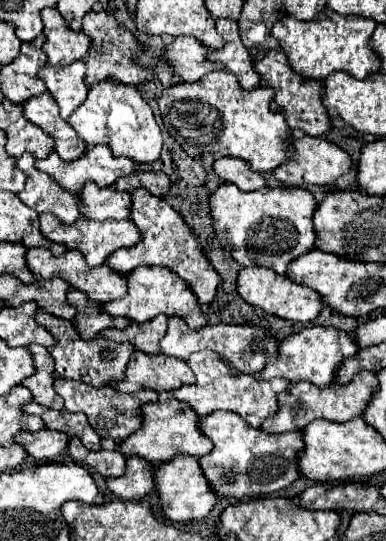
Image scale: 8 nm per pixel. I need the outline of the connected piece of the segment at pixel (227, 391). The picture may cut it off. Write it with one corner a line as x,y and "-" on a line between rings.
197,352
191,358
187,358
187,366
193,370
197,380
191,386
179,386
171,390
169,392
171,398
189,404
197,416
207,416
209,412
215,410
235,412
243,420
247,420
247,424
251,424
253,428
259,428
267,416
277,412
279,408
277,396
289,386
287,380
279,380
279,378
271,382
261,382
255,380
253,376
239,376
237,372
231,372
231,368
219,356
215,356
215,352

